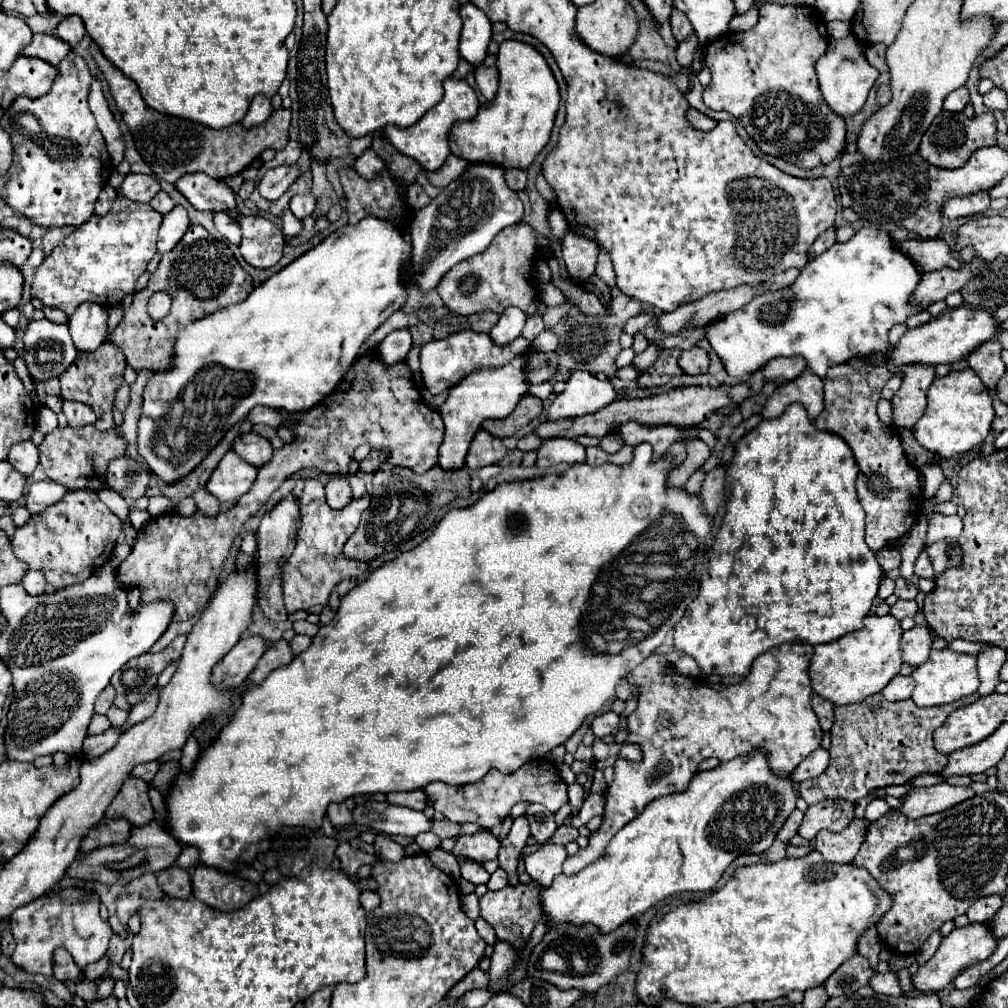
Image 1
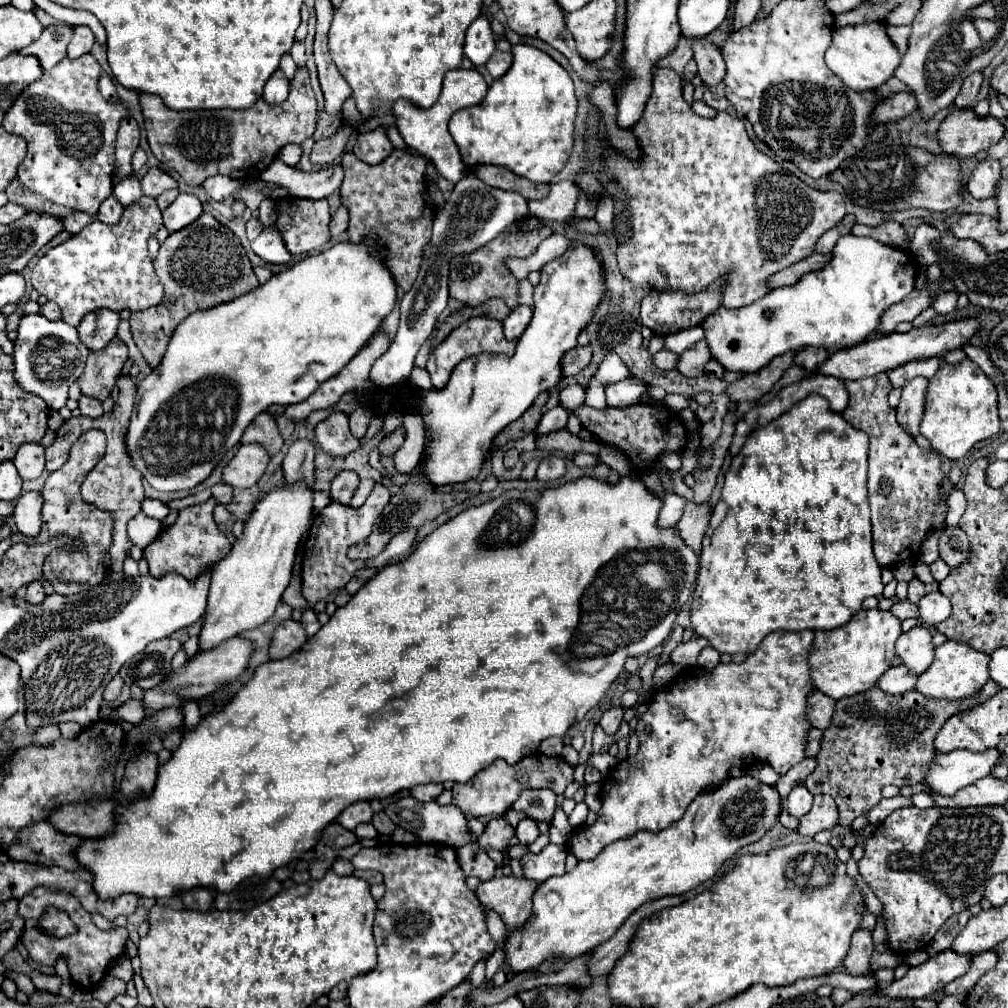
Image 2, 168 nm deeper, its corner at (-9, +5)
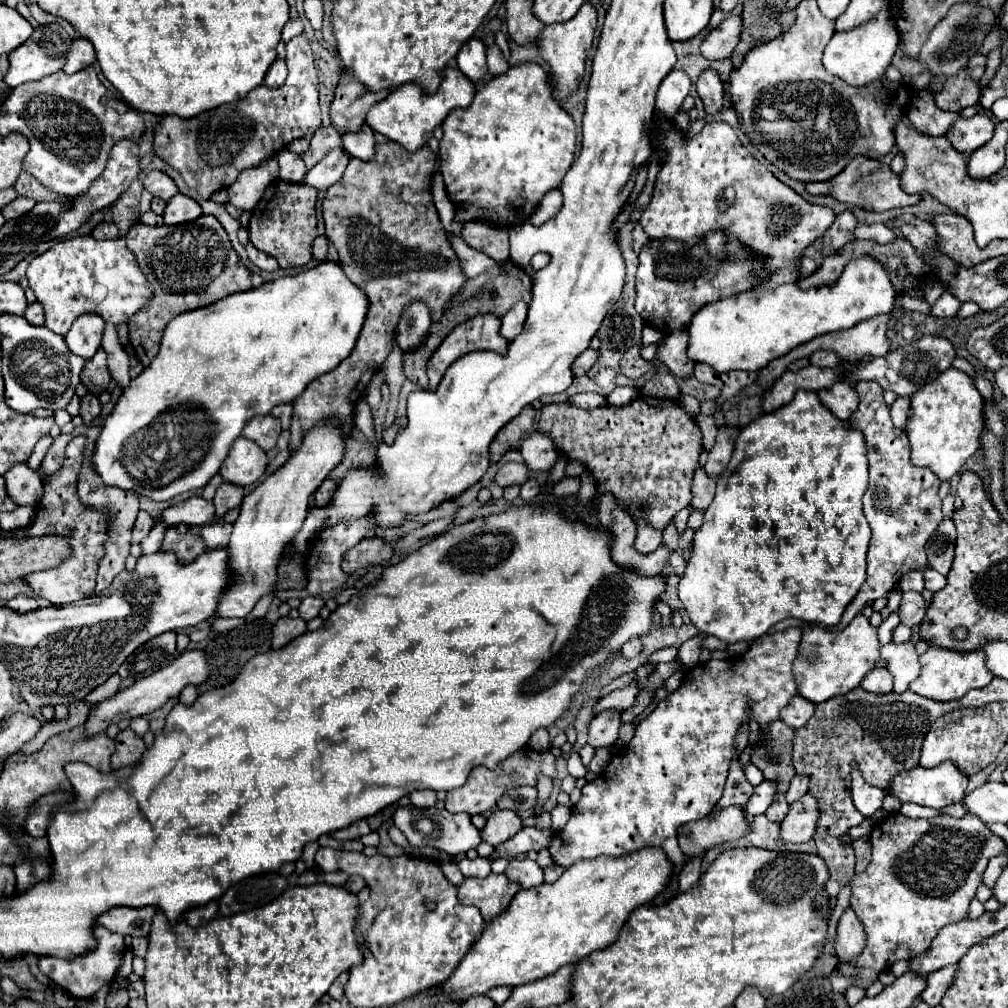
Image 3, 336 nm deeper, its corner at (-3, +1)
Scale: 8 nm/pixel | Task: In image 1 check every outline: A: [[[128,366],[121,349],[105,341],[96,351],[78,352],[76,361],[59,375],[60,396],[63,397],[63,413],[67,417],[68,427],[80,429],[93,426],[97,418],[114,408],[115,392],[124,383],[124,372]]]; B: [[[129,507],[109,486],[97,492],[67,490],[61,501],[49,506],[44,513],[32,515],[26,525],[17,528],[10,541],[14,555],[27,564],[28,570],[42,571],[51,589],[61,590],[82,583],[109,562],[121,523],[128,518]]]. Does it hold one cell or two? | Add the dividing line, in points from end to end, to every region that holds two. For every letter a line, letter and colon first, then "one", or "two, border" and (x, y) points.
A: two, border (64, 400), (77, 400), (86, 404), (98, 417)
B: two, border (96, 492), (96, 496), (122, 520)

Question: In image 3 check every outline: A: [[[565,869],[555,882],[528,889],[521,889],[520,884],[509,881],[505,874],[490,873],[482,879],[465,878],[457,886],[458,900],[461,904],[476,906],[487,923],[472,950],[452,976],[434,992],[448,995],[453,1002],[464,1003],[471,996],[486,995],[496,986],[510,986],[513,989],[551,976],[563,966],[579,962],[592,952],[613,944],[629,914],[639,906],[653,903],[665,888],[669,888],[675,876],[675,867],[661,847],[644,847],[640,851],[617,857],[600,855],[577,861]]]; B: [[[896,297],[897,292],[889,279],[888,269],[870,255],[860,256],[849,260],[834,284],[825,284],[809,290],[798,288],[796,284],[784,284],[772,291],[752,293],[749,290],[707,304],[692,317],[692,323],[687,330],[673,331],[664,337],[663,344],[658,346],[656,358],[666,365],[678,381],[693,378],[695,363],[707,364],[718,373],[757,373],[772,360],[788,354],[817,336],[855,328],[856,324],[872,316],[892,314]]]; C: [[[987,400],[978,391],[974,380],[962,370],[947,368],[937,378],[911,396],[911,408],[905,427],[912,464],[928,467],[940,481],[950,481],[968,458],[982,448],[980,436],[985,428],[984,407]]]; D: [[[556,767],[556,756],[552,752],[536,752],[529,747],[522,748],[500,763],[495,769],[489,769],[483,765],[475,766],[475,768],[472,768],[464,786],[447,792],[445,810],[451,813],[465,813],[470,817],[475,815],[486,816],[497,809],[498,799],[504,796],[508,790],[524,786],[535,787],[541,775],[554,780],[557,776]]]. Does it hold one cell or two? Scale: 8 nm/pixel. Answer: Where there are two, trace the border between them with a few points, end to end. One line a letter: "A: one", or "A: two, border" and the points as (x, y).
A: two, border (520, 888), (505, 910), (487, 922)
B: two, border (687, 330), (687, 357), (695, 362)
C: one
D: one

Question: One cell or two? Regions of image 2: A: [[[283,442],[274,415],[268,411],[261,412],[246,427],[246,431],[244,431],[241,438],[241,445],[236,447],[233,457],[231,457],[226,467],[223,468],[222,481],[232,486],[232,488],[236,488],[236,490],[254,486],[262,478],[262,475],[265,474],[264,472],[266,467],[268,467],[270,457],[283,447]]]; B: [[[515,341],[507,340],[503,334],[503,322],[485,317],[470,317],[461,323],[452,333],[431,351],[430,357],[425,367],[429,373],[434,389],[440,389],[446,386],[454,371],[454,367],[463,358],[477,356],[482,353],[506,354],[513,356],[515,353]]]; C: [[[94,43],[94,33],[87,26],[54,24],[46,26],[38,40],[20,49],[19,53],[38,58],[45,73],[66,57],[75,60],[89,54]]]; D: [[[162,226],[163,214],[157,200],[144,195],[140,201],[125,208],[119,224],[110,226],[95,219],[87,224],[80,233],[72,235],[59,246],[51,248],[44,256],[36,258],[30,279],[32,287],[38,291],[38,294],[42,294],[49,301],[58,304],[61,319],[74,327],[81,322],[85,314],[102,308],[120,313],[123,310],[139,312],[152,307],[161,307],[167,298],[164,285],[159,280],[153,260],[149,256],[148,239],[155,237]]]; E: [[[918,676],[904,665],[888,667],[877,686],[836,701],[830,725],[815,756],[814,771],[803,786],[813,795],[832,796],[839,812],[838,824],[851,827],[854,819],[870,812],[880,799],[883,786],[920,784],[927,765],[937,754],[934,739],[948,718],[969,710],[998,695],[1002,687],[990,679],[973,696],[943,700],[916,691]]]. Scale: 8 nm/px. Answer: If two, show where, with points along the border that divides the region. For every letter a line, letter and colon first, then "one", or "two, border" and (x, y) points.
A: two, border (241, 444), (259, 443), (270, 456)
B: one
C: two, border (73, 27), (72, 35), (66, 47), (67, 56)
D: one
E: two, border (877, 687), (893, 694), (903, 694), (910, 689), (915, 689)

